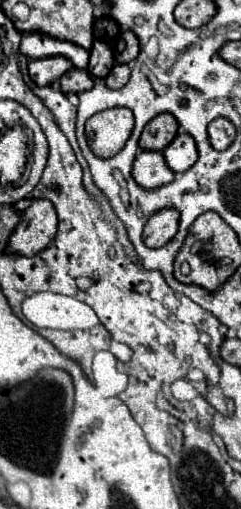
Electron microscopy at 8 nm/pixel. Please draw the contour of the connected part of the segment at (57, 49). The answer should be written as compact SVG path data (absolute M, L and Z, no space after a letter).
M22 35L20 53L28 59L44 59L44 57L66 57L72 61L74 67L86 69L88 51L82 47L74 47L74 43L62 43L60 39L50 39L48 35Z

